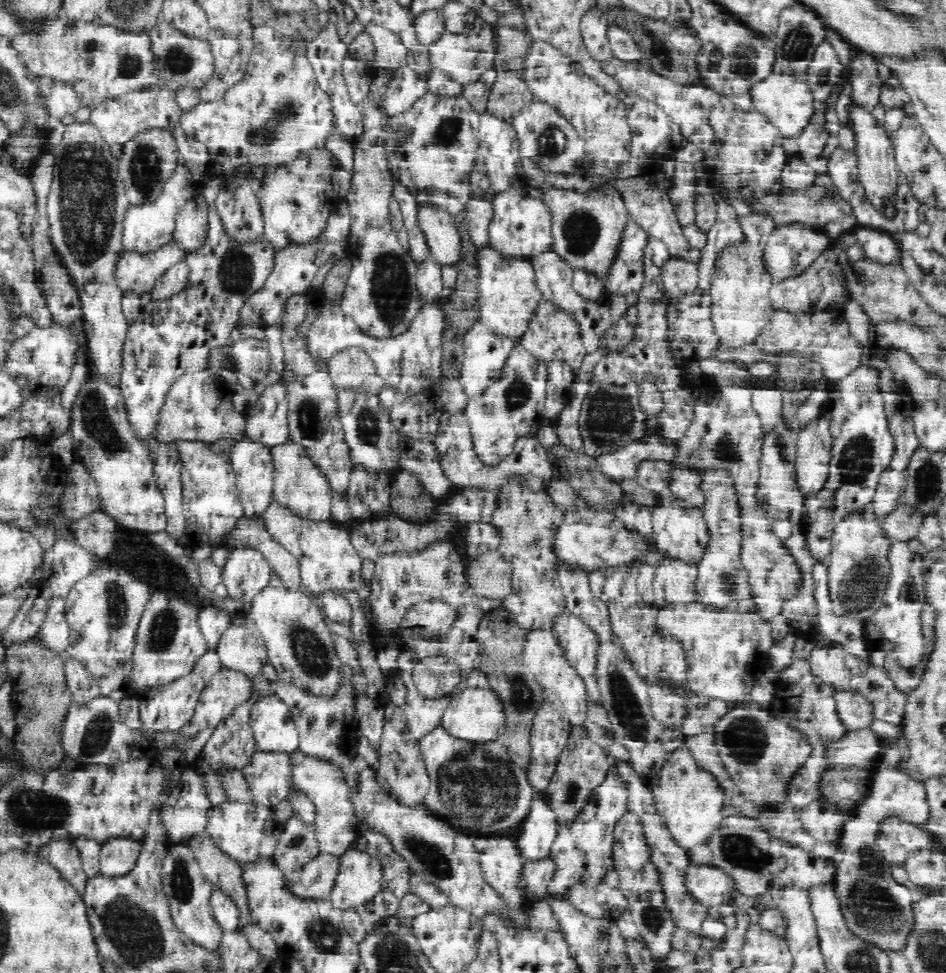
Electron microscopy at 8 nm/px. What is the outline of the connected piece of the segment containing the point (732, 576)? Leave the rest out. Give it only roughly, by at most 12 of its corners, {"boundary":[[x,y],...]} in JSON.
{"boundary":[[725,470],[701,473],[709,541],[698,603],[756,612],[740,558],[741,510]]}

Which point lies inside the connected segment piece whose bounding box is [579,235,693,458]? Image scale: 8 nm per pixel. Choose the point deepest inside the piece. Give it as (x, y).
(610, 418)

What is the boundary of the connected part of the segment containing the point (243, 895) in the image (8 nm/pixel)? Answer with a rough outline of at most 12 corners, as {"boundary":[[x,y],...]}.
{"boundary":[[202,832],[188,847],[213,890],[238,909],[238,934],[254,924],[244,868]]}

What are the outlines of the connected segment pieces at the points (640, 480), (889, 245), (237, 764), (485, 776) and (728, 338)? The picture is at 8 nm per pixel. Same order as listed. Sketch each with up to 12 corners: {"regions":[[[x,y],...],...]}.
{"regions":[[[644,460],[636,482],[671,500],[672,465]],[[872,227],[852,230],[866,259],[898,263],[901,251],[890,233]],[[262,672],[186,768],[212,807],[229,801],[222,770],[242,770],[257,751],[254,704],[275,694]],[[440,726],[417,743],[423,802],[452,827],[513,835],[539,792],[502,740]],[[772,213],[740,216],[742,249],[718,258],[713,327],[726,348],[755,344],[775,312],[762,251]]]}

